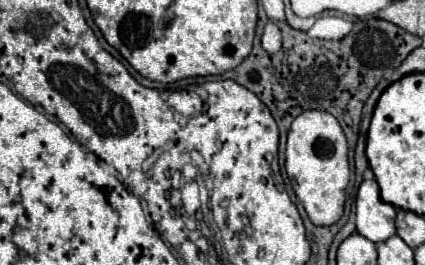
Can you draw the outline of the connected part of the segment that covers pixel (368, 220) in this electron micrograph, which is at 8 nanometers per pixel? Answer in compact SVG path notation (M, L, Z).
M365 179L357 191L357 233L373 243L381 243L395 235L397 209L379 195L375 179Z

